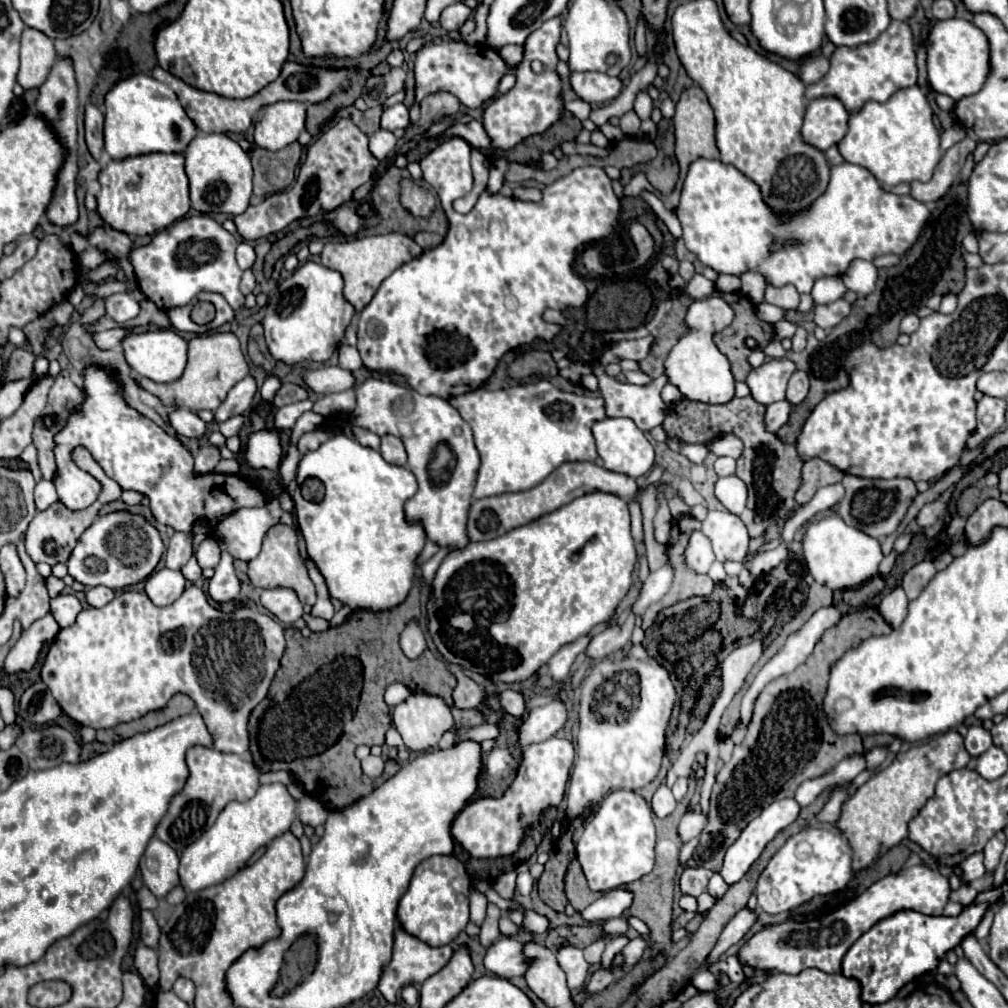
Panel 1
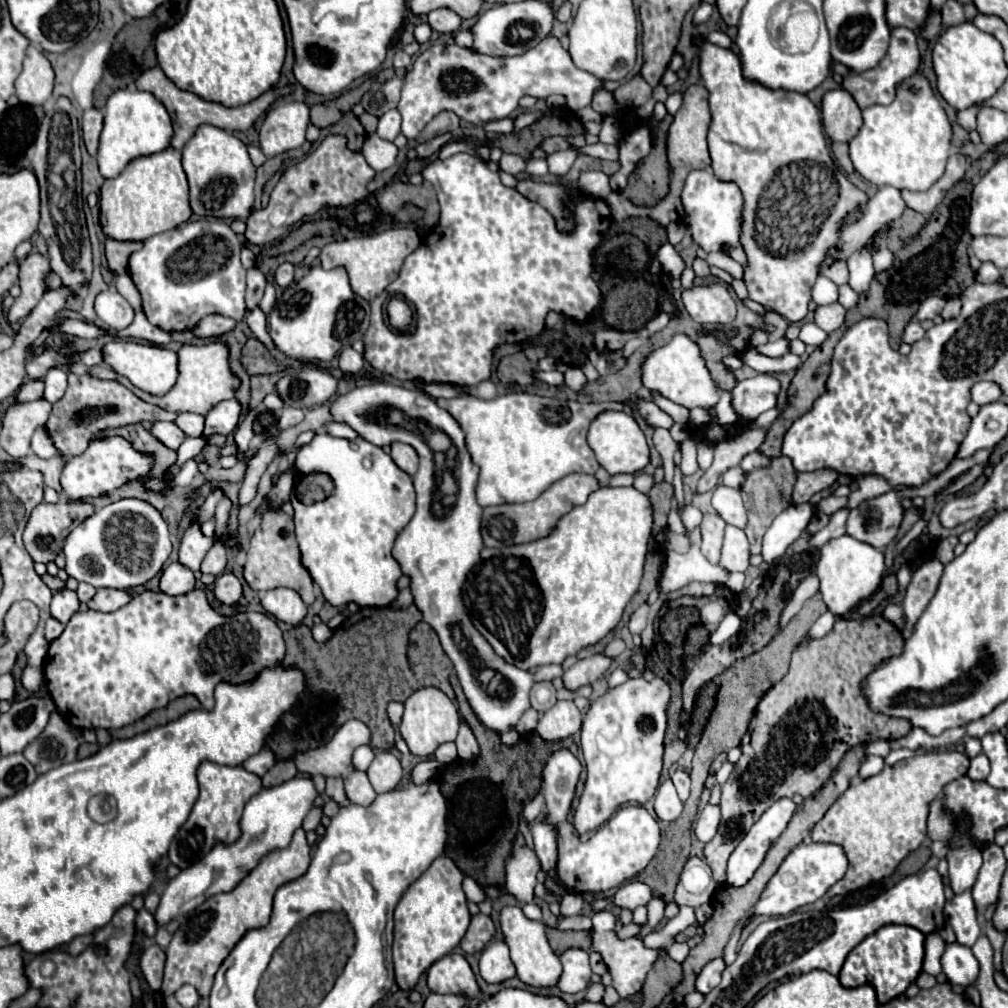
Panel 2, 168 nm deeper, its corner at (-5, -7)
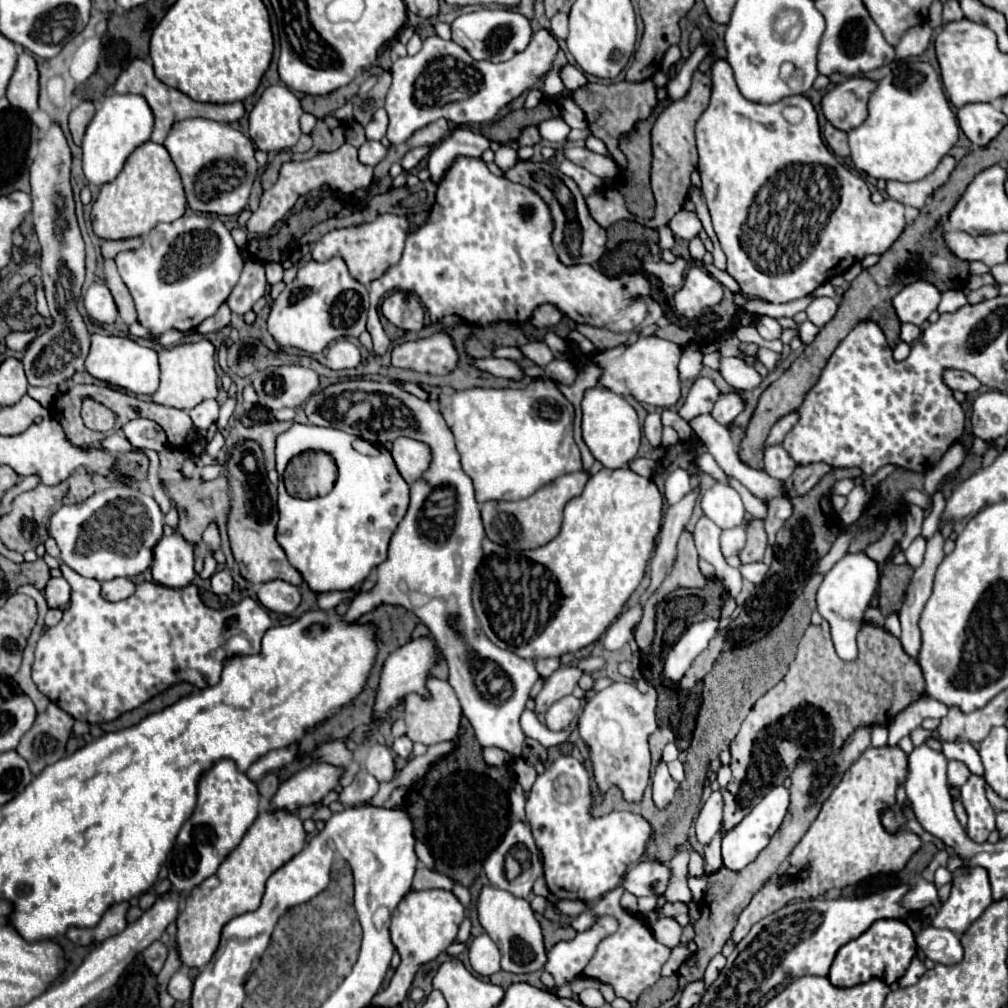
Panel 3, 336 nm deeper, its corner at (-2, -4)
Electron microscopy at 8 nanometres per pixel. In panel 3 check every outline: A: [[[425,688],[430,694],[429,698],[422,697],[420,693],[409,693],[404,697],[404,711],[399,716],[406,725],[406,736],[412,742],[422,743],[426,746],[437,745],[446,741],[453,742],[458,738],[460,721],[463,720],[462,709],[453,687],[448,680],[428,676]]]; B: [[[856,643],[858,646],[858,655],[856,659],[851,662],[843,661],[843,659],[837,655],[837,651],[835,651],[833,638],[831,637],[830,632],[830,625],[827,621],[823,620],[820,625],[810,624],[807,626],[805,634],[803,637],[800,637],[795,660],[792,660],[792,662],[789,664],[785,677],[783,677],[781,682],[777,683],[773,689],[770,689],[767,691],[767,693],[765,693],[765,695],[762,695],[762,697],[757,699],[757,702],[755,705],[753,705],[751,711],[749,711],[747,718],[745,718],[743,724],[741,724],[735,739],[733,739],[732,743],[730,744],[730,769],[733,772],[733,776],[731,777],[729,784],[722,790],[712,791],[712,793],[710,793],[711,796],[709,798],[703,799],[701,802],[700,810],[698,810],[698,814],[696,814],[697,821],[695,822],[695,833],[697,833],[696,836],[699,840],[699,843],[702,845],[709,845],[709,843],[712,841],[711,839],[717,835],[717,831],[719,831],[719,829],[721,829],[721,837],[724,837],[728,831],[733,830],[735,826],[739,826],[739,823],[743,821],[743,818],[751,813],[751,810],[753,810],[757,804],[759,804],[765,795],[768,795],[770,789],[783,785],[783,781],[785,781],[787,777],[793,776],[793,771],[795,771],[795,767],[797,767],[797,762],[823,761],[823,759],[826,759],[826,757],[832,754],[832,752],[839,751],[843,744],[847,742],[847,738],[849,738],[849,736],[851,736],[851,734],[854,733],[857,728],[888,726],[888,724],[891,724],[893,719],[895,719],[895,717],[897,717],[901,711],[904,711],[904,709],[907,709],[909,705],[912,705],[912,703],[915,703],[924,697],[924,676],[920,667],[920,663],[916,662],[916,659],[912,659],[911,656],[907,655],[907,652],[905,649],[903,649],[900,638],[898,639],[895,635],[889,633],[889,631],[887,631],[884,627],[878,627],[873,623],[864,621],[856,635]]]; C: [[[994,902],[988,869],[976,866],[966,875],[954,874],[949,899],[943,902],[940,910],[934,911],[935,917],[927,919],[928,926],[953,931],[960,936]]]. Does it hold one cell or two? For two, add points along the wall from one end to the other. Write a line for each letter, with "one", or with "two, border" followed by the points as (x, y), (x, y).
A: one
B: two, border (722, 790), (722, 810), (721, 829)
C: one

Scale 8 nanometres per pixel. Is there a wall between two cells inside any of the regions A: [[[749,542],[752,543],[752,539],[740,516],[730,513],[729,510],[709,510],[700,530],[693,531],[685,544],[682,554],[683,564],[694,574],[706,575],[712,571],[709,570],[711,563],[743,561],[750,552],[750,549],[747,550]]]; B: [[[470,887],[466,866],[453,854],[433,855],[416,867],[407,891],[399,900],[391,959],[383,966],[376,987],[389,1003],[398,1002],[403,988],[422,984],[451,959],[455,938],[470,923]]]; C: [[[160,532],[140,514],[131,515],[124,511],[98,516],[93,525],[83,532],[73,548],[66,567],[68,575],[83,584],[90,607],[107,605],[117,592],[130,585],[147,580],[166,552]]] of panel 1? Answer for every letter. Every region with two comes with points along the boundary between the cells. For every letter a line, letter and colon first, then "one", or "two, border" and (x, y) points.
A: two, border (699, 530), (708, 539), (717, 562)
B: two, border (398, 924), (431, 946), (452, 944)
C: two, border (86, 588), (103, 585), (117, 591)

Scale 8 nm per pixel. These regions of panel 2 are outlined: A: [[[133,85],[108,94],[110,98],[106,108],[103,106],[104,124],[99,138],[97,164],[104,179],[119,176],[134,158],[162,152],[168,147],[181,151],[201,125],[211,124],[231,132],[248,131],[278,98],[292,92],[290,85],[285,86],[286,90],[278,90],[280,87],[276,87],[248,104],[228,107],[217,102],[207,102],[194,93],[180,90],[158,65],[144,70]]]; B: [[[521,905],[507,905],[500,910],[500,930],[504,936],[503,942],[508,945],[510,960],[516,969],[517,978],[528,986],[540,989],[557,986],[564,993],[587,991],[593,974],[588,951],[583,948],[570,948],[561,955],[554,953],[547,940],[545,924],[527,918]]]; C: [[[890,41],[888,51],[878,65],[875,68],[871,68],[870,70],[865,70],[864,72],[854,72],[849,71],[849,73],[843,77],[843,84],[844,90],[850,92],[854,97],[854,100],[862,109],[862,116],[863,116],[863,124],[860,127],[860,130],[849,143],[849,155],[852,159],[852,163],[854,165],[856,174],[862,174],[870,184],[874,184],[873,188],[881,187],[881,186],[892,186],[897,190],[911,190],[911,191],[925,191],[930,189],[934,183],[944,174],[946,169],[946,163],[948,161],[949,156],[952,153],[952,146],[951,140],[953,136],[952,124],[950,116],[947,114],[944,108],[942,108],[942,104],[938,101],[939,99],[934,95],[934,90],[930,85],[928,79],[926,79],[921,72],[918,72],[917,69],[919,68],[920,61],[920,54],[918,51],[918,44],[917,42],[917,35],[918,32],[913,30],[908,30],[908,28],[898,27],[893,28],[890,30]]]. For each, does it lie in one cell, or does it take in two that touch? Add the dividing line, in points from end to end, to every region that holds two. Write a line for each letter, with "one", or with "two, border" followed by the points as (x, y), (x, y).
A: two, border (133, 86), (142, 91), (149, 91), (165, 108), (172, 122), (169, 146)
B: two, border (559, 955), (562, 969), (557, 985)
C: two, border (917, 72), (906, 77), (896, 87), (894, 99), (889, 104), (874, 103), (862, 109)

